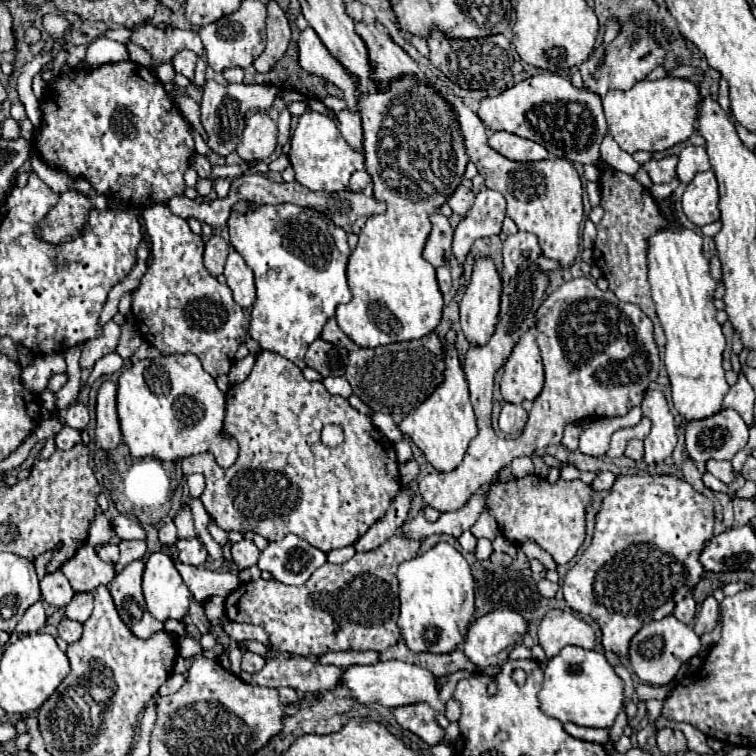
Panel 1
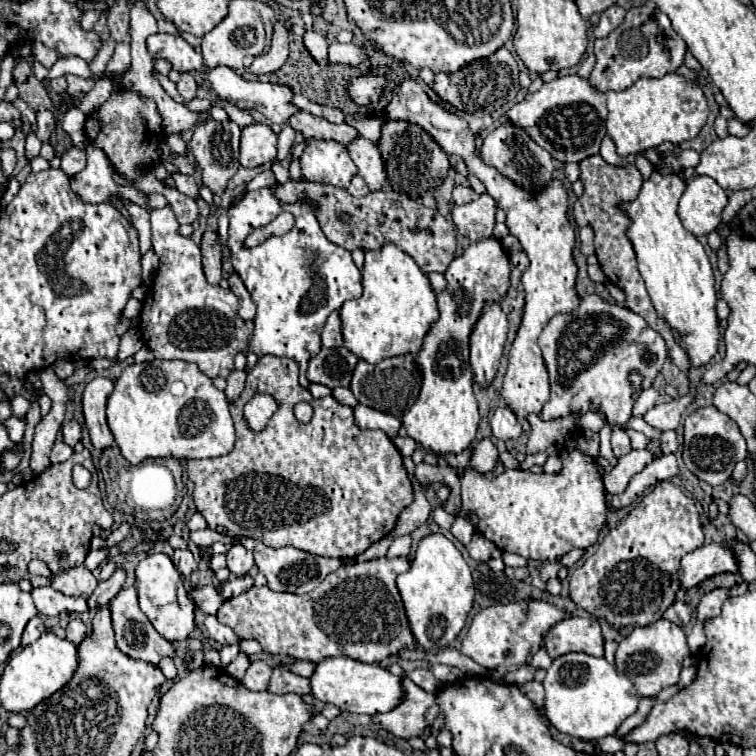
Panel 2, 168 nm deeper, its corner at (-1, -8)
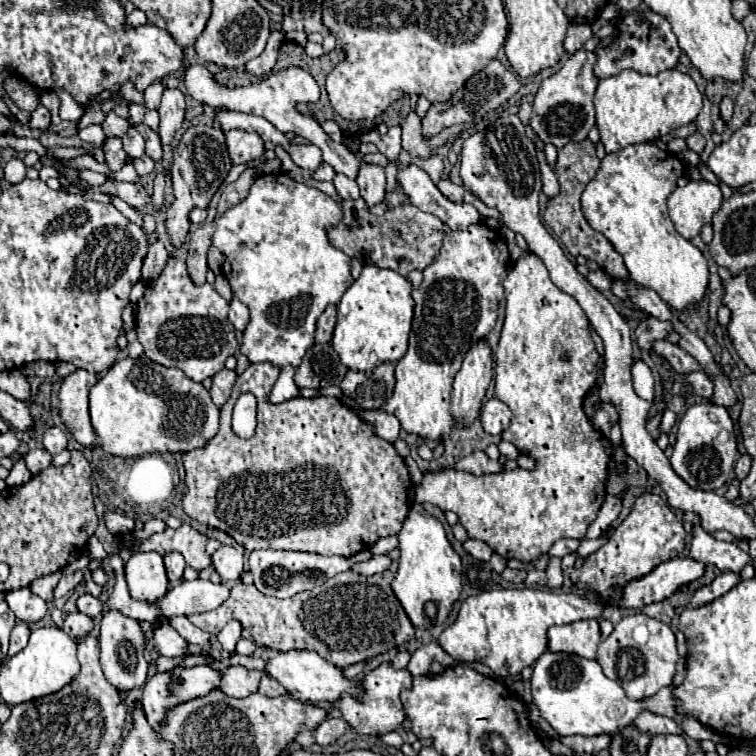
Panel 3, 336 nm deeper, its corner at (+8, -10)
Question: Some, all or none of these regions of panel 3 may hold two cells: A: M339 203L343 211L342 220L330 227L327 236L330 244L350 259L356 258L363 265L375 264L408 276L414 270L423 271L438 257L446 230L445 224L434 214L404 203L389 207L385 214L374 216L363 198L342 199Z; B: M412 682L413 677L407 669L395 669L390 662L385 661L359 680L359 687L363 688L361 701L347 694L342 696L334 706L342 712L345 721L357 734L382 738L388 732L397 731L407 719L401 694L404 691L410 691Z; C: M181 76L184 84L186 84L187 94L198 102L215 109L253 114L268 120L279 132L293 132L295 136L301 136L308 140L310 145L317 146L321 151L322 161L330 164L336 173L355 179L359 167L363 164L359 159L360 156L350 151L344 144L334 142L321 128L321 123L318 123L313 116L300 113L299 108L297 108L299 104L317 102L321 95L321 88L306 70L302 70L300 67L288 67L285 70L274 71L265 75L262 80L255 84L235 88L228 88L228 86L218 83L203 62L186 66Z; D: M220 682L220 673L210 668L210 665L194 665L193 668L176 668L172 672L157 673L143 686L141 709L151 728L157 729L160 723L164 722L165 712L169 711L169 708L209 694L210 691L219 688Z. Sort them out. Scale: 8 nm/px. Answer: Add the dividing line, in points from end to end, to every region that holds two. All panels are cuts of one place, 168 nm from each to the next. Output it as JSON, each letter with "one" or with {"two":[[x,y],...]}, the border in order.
{"A":"one","B":"one","C":"one","D":"one"}

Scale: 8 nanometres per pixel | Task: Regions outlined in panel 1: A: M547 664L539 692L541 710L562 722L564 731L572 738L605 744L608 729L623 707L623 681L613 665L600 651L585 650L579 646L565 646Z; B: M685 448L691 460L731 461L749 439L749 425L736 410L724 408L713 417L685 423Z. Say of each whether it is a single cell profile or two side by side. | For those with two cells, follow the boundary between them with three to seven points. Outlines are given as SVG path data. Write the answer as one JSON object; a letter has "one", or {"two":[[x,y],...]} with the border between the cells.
{"A":{"two":[[563,723],[569,721],[578,725],[607,729]]},"B":"one"}

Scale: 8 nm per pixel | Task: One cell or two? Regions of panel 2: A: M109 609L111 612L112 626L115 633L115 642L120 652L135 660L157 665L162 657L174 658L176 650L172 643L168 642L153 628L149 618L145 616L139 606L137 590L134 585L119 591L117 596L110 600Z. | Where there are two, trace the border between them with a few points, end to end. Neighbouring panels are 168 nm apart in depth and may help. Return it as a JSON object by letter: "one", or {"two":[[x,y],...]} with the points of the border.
{"A":"one"}

